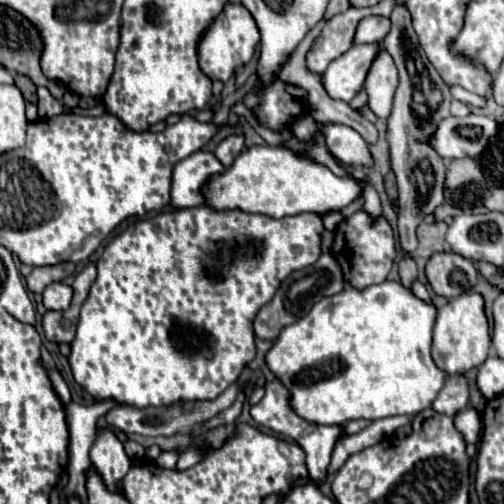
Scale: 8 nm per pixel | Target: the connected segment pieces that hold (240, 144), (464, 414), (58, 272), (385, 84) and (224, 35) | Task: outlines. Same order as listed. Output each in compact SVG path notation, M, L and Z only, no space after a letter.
M234 135L234 137L224 139L224 141L216 147L214 155L216 155L216 159L220 159L220 163L222 163L224 167L230 167L230 165L234 163L234 159L240 155L242 149L244 149L244 139L242 139L240 135Z
M464 409L454 417L454 423L458 427L458 431L466 437L466 443L476 445L480 441L480 433L482 433L482 423L478 417L476 409Z
M62 263L62 265L52 265L52 267L34 267L32 273L26 277L26 285L32 293L42 293L46 285L54 281L62 281L74 273L72 263Z
M386 49L378 53L372 63L372 69L366 77L366 95L368 107L376 113L376 117L388 117L392 113L392 99L398 87L398 71Z
M228 3L224 13L214 21L214 25L208 27L208 31L204 33L204 37L198 45L200 67L210 79L220 79L226 83L240 65L248 63L252 59L258 41L260 41L260 31L256 27L256 21L252 19L250 11L244 5Z

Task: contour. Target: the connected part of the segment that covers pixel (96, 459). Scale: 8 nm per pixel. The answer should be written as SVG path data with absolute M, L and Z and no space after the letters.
M98 431L98 437L90 449L90 461L106 489L122 493L122 479L128 473L128 467L132 467L132 461L112 431Z

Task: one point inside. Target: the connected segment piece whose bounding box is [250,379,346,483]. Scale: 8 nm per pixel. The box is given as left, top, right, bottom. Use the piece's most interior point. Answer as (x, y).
(274, 411)

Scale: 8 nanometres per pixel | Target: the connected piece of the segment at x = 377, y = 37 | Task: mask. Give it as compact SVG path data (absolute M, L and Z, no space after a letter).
M364 17L358 23L354 43L380 43L390 31L390 19L386 17Z

